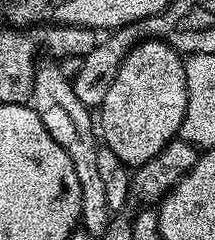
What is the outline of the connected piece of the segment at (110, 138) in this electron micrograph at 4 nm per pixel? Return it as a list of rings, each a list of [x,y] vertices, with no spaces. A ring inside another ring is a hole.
[[[140,42],[123,60],[115,84],[107,91],[107,100],[99,107],[99,134],[104,145],[119,156],[126,166],[136,168],[160,154],[168,142],[180,135],[183,116],[187,112],[187,76],[182,55],[166,42]]]

